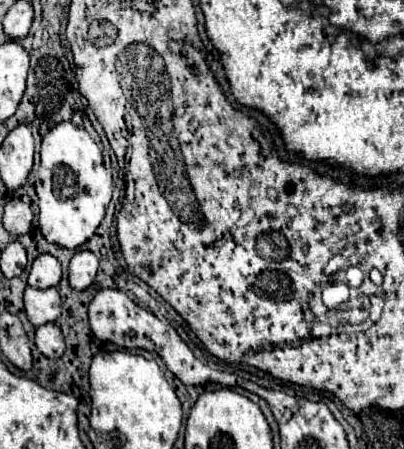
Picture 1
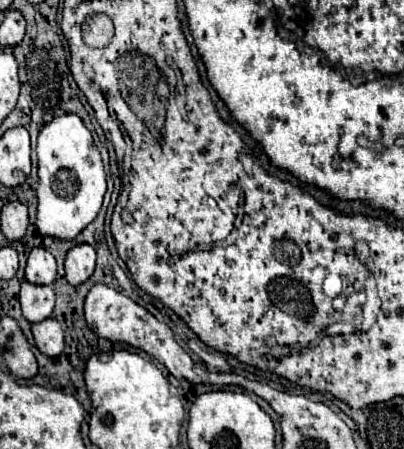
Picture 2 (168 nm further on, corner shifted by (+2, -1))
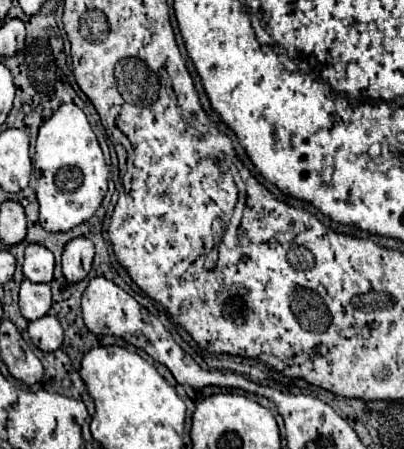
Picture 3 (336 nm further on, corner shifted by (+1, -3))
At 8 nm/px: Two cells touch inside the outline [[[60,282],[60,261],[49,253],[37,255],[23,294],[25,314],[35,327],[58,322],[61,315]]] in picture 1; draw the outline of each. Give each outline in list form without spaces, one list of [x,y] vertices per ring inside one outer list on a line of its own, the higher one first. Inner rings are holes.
[[[49,253],[36,256],[28,276],[28,284],[33,288],[44,289],[58,287],[61,282],[61,265],[56,257]]]
[[[27,285],[23,297],[25,314],[35,327],[58,322],[61,315],[59,287],[38,289]]]

